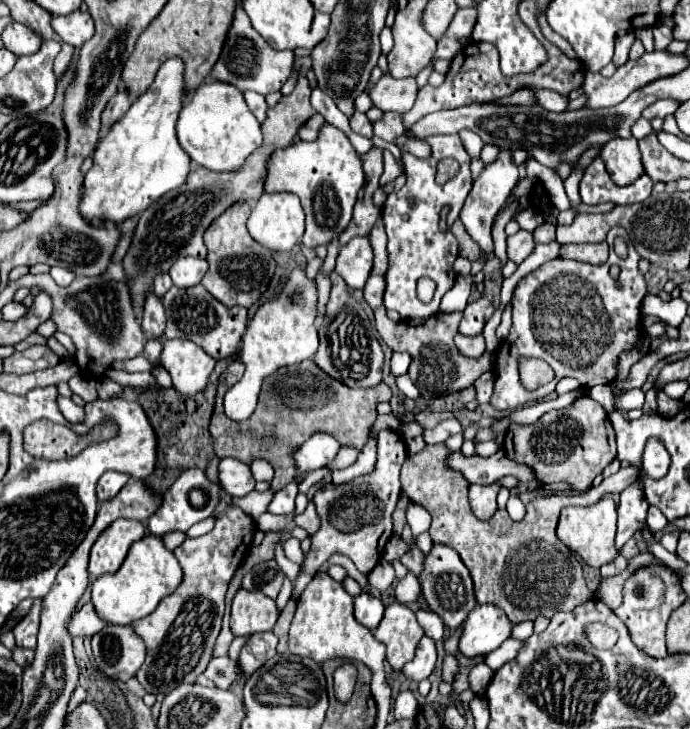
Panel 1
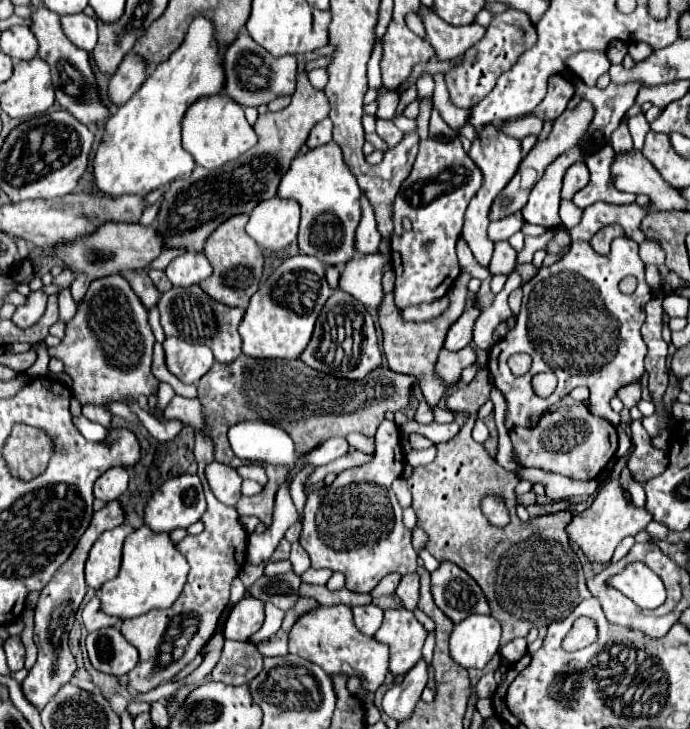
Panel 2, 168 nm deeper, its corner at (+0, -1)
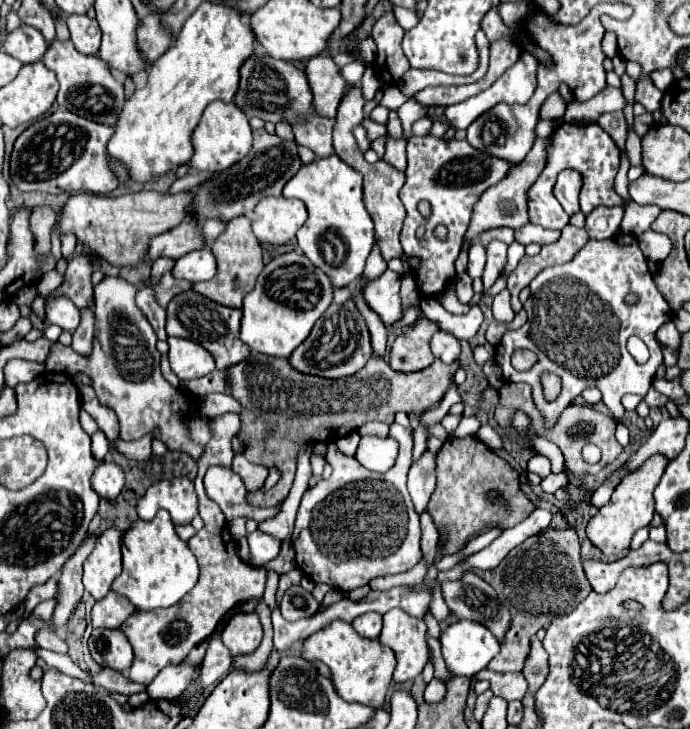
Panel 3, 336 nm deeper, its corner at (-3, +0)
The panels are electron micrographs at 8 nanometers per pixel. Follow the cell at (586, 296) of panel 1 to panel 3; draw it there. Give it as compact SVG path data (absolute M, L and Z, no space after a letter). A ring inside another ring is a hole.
M621 233L619 237L603 241L589 239L571 261L543 269L529 287L531 295L523 303L527 323L517 331L507 331L495 347L495 359L501 365L503 379L507 383L523 381L533 387L533 401L547 429L551 429L551 425L559 419L559 413L587 387L597 387L601 391L601 401L611 411L611 417L621 423L625 413L621 397L625 393L645 397L655 371L663 363L655 331L671 319L671 307L653 281L637 237ZM631 293L637 295L637 301L627 305L625 297ZM631 335L641 337L651 351L645 365L639 365L625 349ZM515 349L531 349L537 355L537 363L527 371L515 371L511 367L511 353ZM543 371L553 371L563 381L563 391L555 403L547 403L543 399L539 385L539 375Z

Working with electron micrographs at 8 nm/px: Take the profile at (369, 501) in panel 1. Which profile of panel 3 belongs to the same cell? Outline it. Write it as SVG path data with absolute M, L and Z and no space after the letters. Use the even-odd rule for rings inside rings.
M391 423L389 425L389 437L393 437L397 443L399 443L399 455L397 455L397 461L395 465L385 471L385 473L363 473L359 475L359 471L355 473L343 473L339 471L339 479L337 479L337 469L335 469L335 475L331 479L321 479L317 481L311 489L307 489L307 493L303 495L303 501L299 505L299 511L297 511L297 521L295 521L295 531L293 531L293 549L295 549L295 561L299 565L299 569L309 575L315 583L329 583L333 589L337 591L353 591L357 587L363 587L367 585L371 579L375 577L385 577L385 575L395 575L395 573L403 573L403 571L409 571L411 567L417 565L417 557L421 561L421 549L417 549L419 545L419 537L421 537L421 531L419 531L419 515L413 511L413 503L411 503L411 497L409 497L409 491L407 491L407 471L411 467L411 449L413 449L413 437L411 433L407 433L407 429L403 429L401 425L397 423Z

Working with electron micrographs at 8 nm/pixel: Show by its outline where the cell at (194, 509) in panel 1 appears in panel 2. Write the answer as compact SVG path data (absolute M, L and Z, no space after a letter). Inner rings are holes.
M180 474L176 478L170 478L164 482L148 500L144 508L144 522L154 532L172 532L176 528L188 528L190 524L198 522L206 510L206 500L202 492L202 484L196 478L196 474Z

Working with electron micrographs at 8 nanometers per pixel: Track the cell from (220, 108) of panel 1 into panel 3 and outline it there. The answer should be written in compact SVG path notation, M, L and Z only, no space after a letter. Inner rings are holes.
M213 101L211 105L207 105L191 139L195 149L191 157L191 165L197 167L199 171L209 171L209 173L225 171L239 159L243 159L251 151L251 141L253 141L247 115L237 105L223 101Z

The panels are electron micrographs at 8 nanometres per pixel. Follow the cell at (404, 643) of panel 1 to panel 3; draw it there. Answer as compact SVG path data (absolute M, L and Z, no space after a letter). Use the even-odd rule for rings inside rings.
M391 609L383 615L383 631L379 641L391 647L397 657L397 667L393 673L395 683L405 683L421 675L425 663L429 661L425 635L427 625L401 609Z

